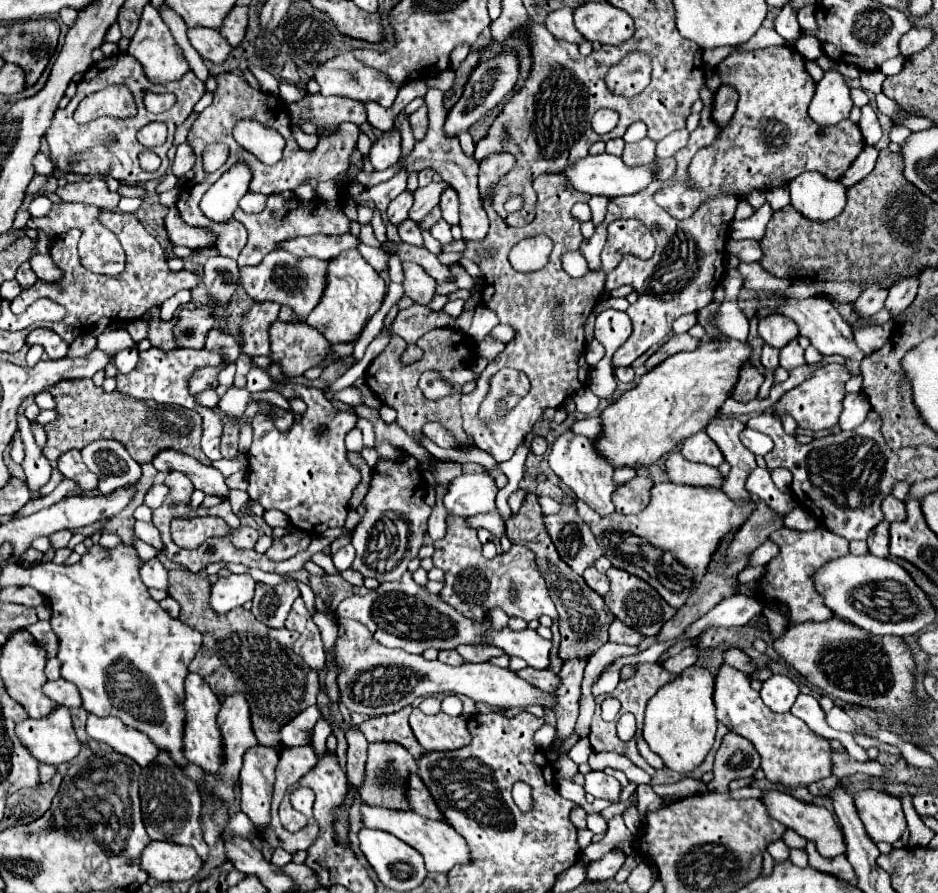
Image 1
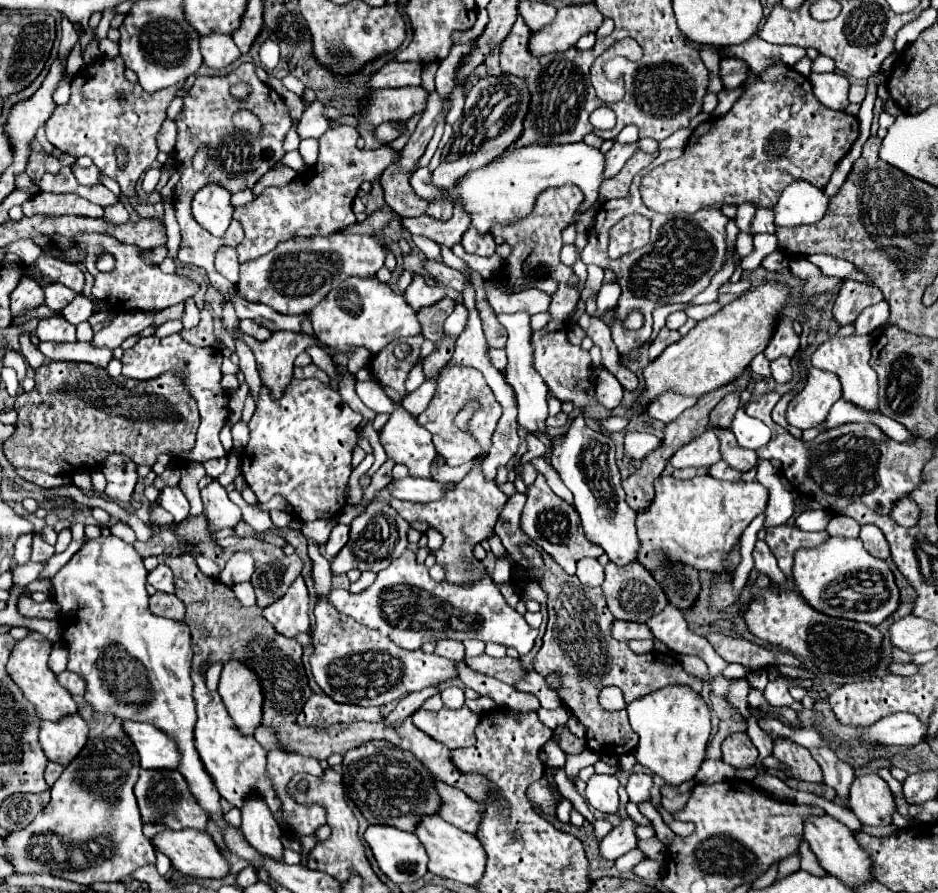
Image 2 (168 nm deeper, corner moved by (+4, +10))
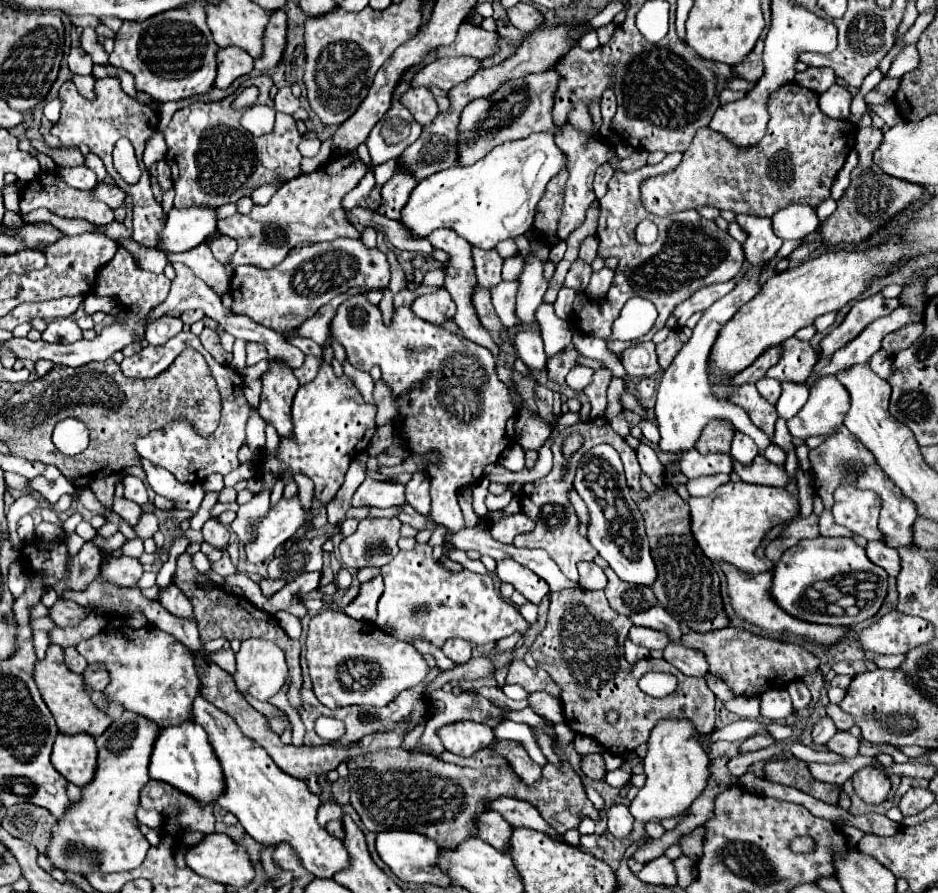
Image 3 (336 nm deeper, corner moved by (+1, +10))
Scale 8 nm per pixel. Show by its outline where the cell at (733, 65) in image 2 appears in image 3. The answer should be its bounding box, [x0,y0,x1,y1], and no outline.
[735,40,763,82]

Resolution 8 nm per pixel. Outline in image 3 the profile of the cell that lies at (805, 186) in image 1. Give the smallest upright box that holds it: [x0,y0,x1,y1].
[771,204,819,240]

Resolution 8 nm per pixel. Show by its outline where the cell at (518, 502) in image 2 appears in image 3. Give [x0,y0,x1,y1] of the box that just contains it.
[525,590,715,754]

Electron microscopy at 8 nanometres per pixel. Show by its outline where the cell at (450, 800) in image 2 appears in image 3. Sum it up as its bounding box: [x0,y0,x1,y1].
[479,810,513,852]

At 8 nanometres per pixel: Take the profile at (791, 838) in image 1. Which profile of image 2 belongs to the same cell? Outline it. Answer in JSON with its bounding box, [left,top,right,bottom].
[798,840,826,876]

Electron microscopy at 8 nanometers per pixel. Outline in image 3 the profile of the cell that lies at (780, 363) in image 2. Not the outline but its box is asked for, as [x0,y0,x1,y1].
[777,384,809,420]

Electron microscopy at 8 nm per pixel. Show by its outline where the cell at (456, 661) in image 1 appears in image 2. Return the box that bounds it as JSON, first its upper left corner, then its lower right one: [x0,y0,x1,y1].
[434,640,464,660]

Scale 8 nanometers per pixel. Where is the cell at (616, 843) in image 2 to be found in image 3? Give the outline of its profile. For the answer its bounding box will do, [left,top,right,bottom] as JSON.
[629,720,709,822]

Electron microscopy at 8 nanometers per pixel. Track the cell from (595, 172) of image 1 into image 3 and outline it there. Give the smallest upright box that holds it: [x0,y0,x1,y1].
[399,132,565,250]

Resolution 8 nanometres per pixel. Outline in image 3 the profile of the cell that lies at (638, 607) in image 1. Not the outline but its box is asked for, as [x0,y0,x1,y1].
[605,568,657,616]

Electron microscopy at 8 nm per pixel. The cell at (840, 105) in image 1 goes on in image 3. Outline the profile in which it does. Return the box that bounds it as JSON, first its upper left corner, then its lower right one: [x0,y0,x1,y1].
[819,84,853,120]

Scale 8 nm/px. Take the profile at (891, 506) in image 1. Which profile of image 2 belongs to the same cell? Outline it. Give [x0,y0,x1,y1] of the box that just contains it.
[890,498,918,526]

